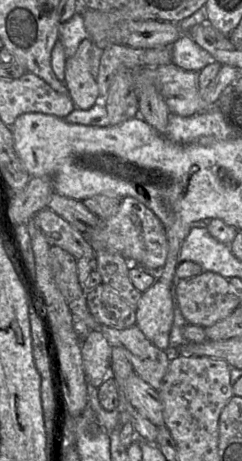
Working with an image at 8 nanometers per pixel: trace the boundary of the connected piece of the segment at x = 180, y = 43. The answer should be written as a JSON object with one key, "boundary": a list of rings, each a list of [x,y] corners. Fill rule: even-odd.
{"boundary":[[[188,35],[180,36],[171,45],[171,53],[172,64],[187,71],[199,72],[213,61],[211,54]]]}

